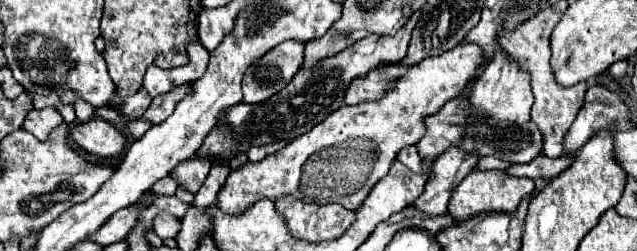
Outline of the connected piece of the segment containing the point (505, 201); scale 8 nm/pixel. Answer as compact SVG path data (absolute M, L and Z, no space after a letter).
M473 170L455 190L451 198L449 212L453 214L455 220L465 222L481 212L513 212L519 208L521 200L531 196L535 192L535 182L529 178L515 178L505 174L503 170L489 170L489 172L479 172Z

